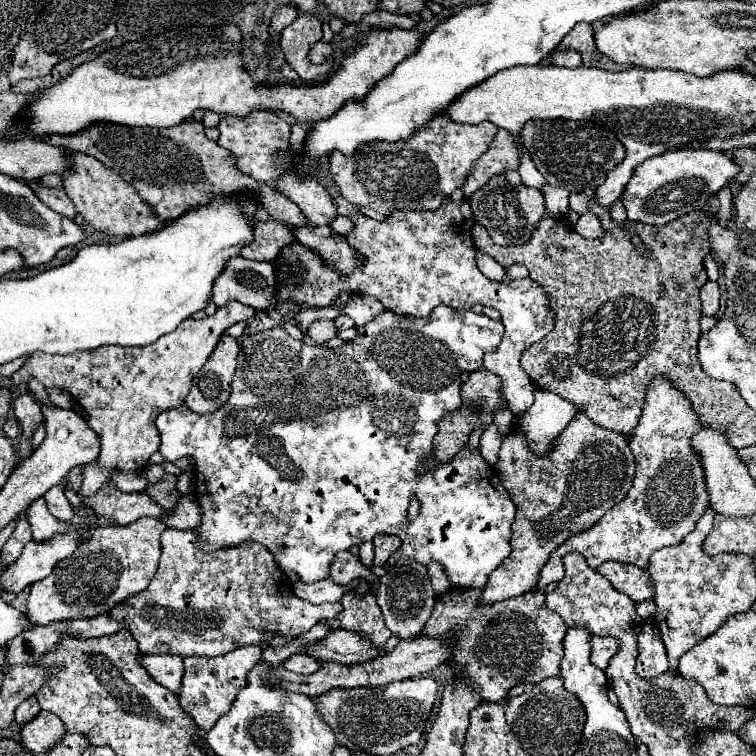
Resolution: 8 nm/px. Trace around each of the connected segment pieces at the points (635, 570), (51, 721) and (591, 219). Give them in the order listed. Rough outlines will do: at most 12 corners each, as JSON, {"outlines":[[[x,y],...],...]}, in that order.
{"outlines":[[[604,562],[598,572],[632,602],[654,596],[638,566]],[[50,712],[20,728],[20,742],[36,754],[48,752],[66,728]],[[592,212],[582,214],[574,228],[586,238],[600,238],[604,228]]]}

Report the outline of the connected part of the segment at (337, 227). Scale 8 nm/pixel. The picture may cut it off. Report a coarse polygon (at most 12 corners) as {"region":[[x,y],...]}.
{"region":[[336,216],[330,222],[336,234],[346,236],[352,230],[350,220]]}

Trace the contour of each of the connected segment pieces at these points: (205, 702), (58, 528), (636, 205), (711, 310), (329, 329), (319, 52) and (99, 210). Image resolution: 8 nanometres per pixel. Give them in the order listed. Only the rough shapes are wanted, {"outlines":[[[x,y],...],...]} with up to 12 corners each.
{"outlines":[[[262,656],[184,658],[180,704],[202,730],[230,710]],[[38,498],[26,510],[32,540],[48,540],[74,532],[74,524],[54,518],[46,500]],[[724,152],[644,160],[620,202],[662,226],[704,210],[740,168]],[[716,282],[700,288],[702,314],[716,316],[720,292]],[[316,320],[308,326],[312,342],[334,338],[336,326],[332,320]],[[316,42],[308,50],[312,64],[322,64],[332,56],[332,46],[328,42]],[[70,152],[64,190],[96,230],[128,238],[168,224],[132,184]]]}

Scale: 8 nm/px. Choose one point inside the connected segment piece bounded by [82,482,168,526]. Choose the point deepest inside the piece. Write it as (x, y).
(110, 503)

